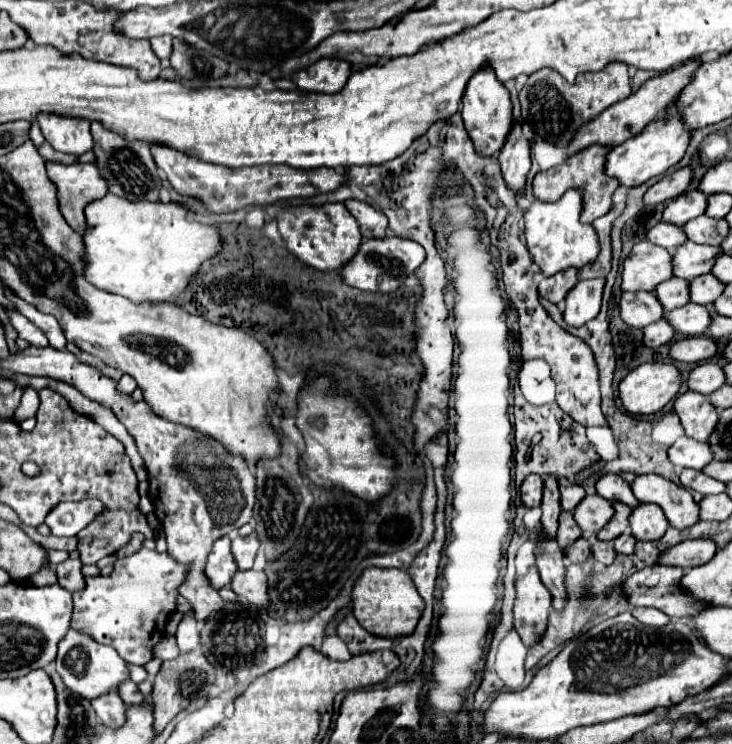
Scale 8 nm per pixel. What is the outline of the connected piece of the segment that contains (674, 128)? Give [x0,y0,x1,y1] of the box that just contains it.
[604,119,690,187]

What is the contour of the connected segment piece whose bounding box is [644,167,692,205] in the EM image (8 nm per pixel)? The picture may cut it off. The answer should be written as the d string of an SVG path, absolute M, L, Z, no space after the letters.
M684 167L678 169L670 175L664 175L658 183L654 183L646 193L644 193L644 205L658 205L674 199L676 195L684 193L688 183L692 179L692 169Z

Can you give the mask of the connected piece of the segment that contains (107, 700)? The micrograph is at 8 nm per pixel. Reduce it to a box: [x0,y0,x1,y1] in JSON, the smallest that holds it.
[92,691,126,727]

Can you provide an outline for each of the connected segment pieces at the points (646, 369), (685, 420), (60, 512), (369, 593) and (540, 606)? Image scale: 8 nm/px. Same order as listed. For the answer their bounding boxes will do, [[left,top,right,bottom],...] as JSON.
[[618,363,680,415],[672,391,716,441],[46,501,104,537],[352,567,424,637],[514,567,552,647]]

